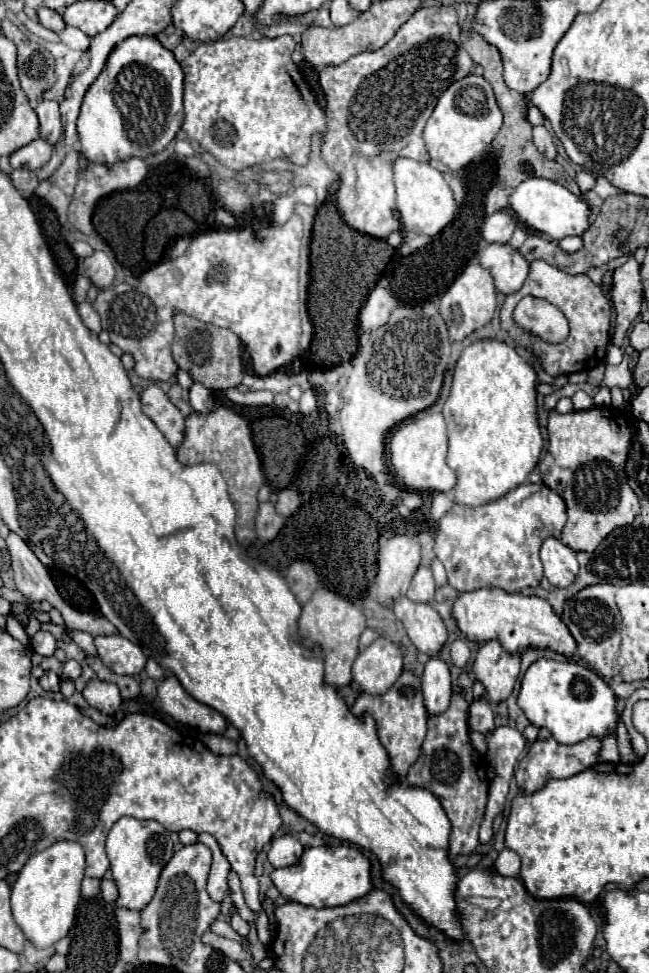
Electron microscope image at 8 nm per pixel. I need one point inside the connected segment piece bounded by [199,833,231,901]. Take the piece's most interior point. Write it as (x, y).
(217, 886)

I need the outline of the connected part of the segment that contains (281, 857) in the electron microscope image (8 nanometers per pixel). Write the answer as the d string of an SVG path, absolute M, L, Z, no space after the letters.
M291 835L275 837L269 849L269 861L273 867L289 867L301 861L305 847Z

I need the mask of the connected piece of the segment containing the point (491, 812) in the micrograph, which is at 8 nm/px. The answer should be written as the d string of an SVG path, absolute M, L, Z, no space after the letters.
M497 727L493 733L487 733L487 759L495 767L495 779L489 787L489 803L487 813L479 829L479 843L489 843L493 837L491 823L497 813L503 811L505 795L509 791L509 781L513 777L517 757L525 751L525 737L521 731L513 727Z

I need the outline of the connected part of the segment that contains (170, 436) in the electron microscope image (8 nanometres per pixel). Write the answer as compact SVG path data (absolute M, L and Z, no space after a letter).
M149 385L141 393L143 413L157 425L173 449L177 449L185 437L185 419L181 411L169 401L167 393L159 385Z

